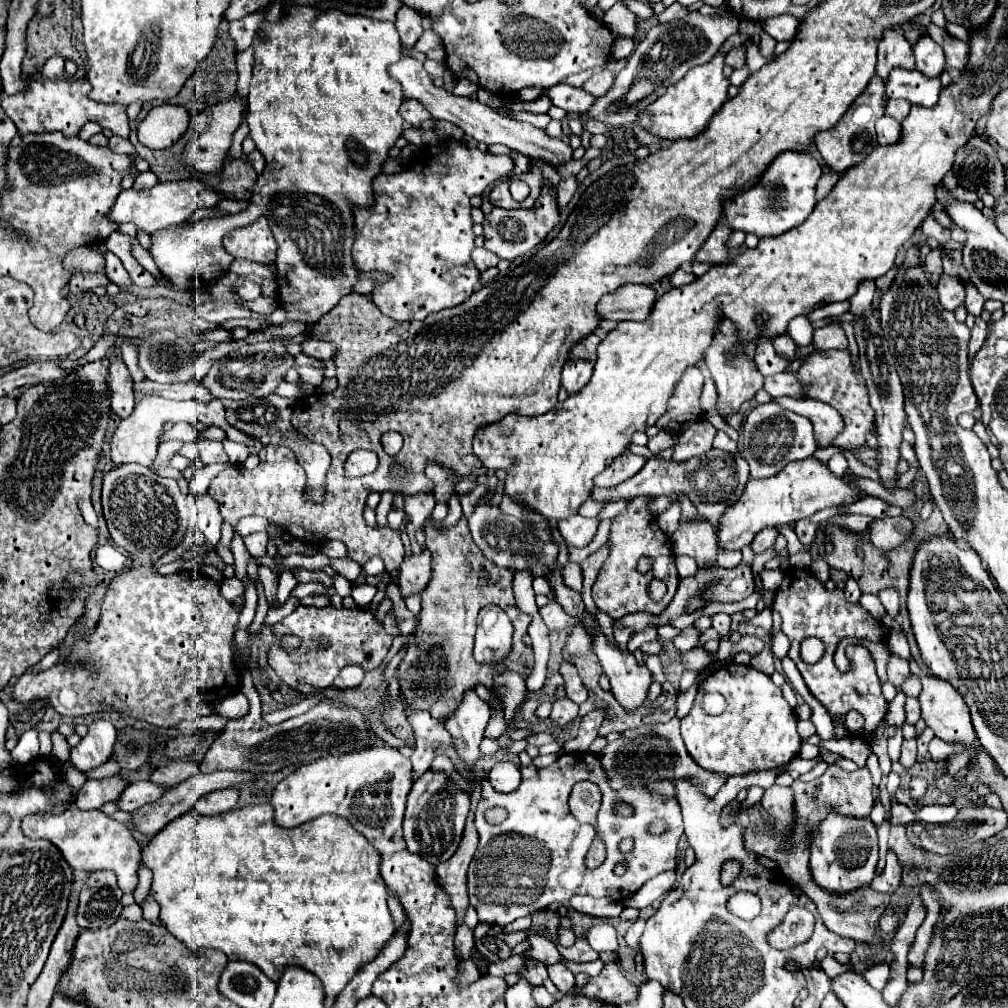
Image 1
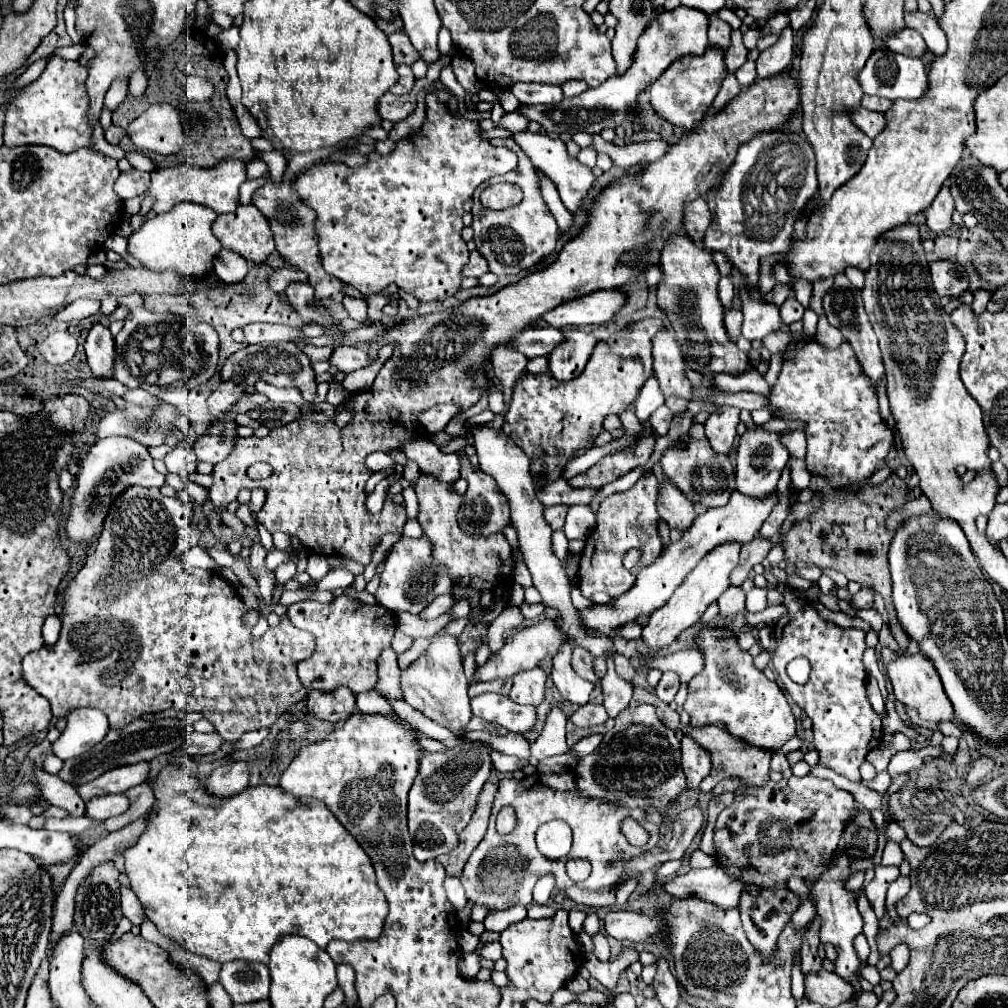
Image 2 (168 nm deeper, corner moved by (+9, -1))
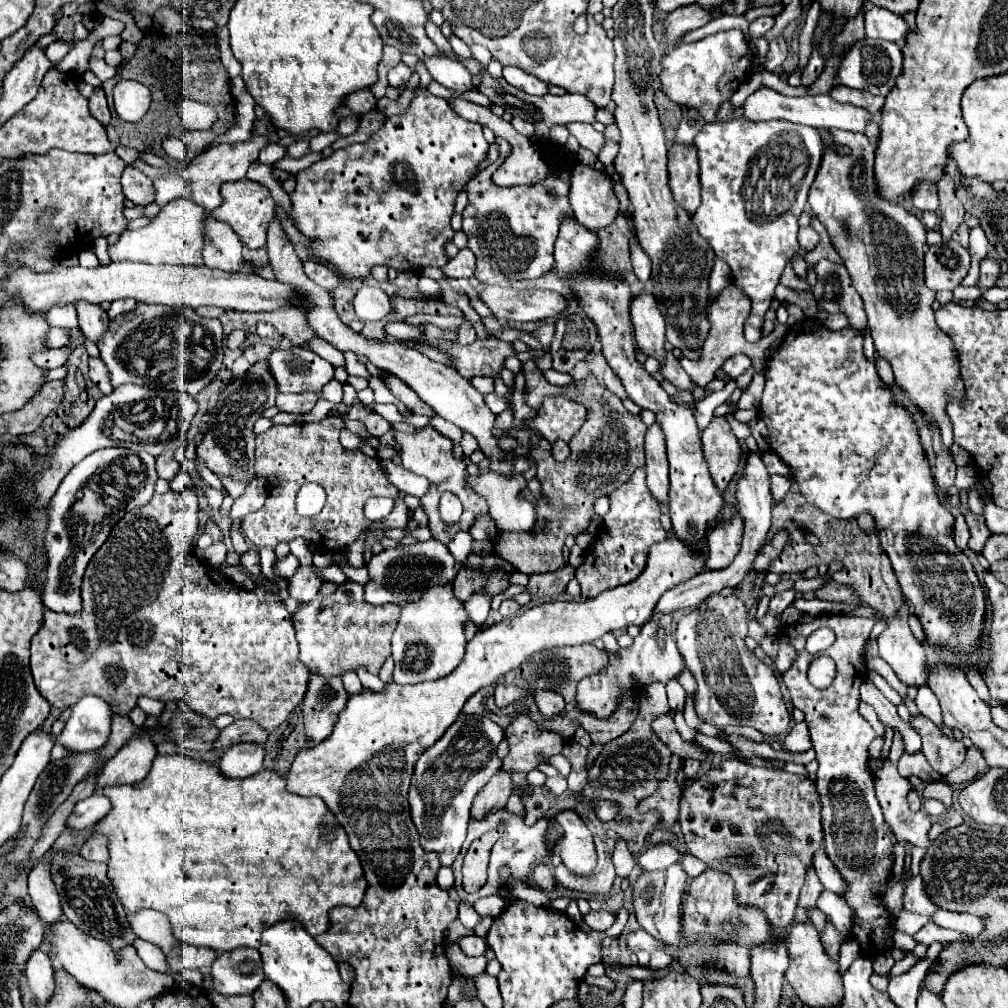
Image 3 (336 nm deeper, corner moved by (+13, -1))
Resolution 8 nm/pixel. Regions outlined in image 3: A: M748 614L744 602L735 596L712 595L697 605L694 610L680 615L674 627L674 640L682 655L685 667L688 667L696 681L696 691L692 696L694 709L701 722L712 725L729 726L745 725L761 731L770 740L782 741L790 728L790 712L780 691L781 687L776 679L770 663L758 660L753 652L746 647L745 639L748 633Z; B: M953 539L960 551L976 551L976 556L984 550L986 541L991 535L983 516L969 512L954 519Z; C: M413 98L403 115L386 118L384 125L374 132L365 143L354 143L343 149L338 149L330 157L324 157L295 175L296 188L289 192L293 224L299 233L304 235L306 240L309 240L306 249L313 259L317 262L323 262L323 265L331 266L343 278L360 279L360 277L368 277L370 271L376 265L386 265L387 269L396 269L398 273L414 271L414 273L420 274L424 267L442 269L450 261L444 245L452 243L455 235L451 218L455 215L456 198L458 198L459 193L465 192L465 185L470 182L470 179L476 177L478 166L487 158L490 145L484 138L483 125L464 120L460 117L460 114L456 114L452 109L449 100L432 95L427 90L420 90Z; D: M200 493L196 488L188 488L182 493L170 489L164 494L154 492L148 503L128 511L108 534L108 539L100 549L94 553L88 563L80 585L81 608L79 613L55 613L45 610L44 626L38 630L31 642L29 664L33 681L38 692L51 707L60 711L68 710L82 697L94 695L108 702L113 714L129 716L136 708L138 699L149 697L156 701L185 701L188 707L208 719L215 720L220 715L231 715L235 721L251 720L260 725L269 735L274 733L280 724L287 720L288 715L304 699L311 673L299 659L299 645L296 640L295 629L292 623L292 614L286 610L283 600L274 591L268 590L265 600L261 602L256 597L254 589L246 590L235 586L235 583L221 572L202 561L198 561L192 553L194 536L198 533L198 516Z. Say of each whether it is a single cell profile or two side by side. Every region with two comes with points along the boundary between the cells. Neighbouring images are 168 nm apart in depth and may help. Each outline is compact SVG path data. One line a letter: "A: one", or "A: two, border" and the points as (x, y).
A: one
B: two, border (965, 516), (964, 520), (969, 530), (967, 550)
C: one
D: one

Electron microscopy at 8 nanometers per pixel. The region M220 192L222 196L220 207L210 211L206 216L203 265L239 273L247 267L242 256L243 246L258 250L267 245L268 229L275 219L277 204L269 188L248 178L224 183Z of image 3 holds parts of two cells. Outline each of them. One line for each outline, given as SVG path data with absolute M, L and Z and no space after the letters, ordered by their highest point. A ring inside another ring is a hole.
M244 178L240 181L224 183L221 185L222 201L220 207L209 212L209 215L216 221L223 221L232 228L236 236L240 238L243 246L248 246L249 249L258 250L265 248L267 245L267 235L269 226L272 220L275 219L277 208L270 189L264 187L256 181Z
M206 216L202 256L204 264L214 269L239 273L247 264L242 256L243 244L230 225Z

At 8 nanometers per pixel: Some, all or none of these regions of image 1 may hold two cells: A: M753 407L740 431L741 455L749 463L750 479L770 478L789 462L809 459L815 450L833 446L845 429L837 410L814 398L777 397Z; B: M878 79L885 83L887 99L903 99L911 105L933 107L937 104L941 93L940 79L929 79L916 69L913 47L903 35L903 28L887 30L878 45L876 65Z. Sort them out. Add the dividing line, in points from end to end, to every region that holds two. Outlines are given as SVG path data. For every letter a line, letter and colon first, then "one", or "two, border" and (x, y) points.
A: two, border (776, 399), (782, 407), (804, 415), (810, 420), (814, 442), (818, 448)
B: two, border (915, 69), (895, 67), (888, 74), (886, 83)

